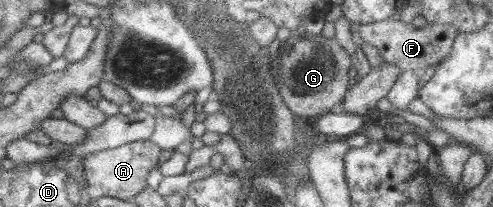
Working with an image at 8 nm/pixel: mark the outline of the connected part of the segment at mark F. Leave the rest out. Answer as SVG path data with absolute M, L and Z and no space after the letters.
M393 17L355 26L354 29L360 33L364 42L375 46L382 58L397 65L402 71L422 72L429 65L439 63L444 56L449 55L453 48L453 43L457 34L457 29L453 24L429 24L424 28L414 28L411 22L394 20Z

